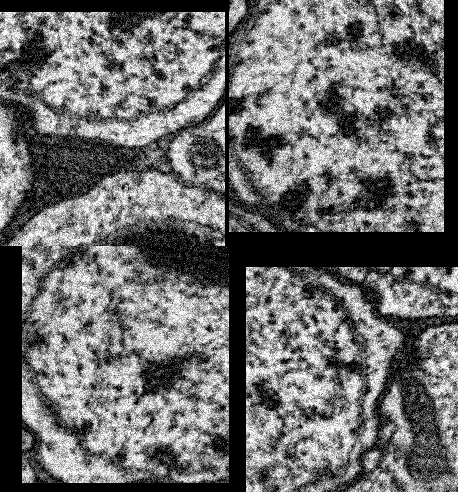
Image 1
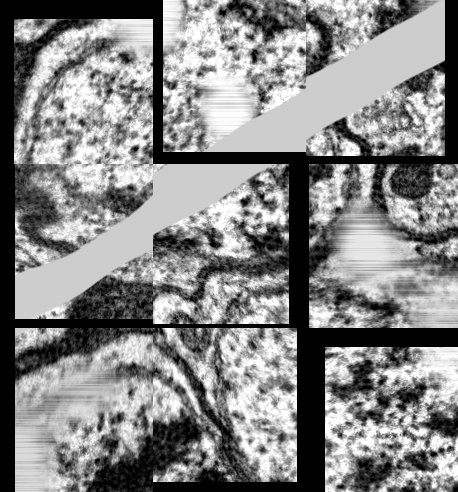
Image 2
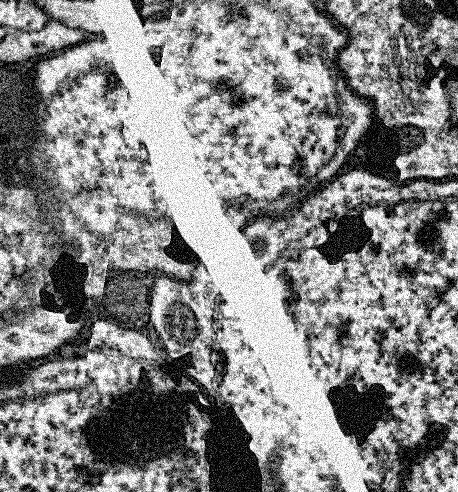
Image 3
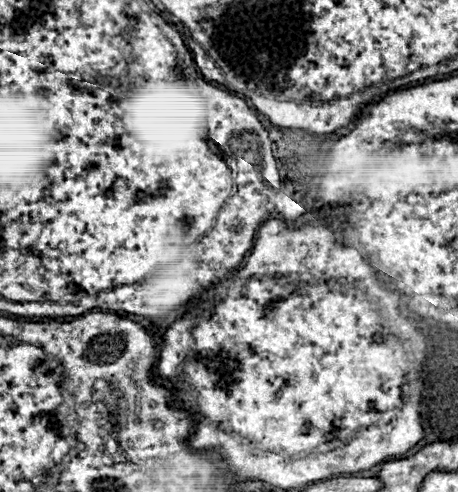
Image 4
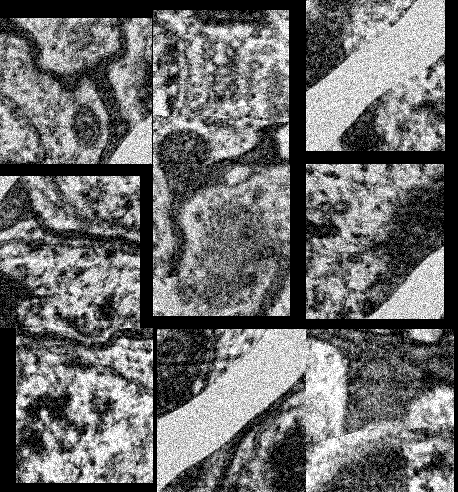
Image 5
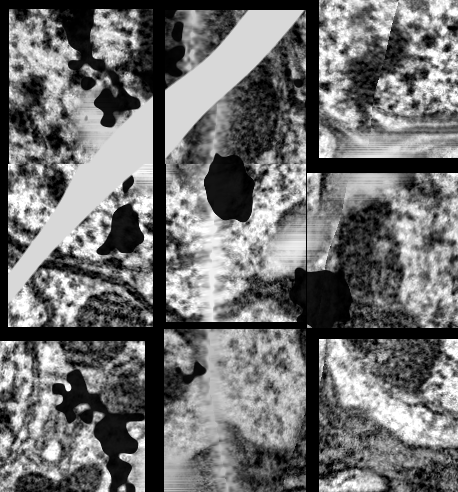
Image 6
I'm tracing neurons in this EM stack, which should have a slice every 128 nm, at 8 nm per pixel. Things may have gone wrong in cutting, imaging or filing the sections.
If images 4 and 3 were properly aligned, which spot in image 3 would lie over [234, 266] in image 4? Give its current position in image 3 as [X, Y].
[266, 205]

